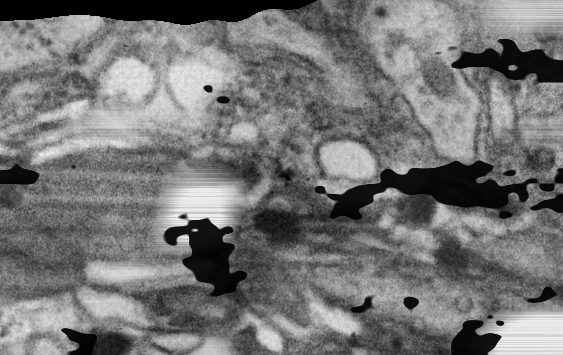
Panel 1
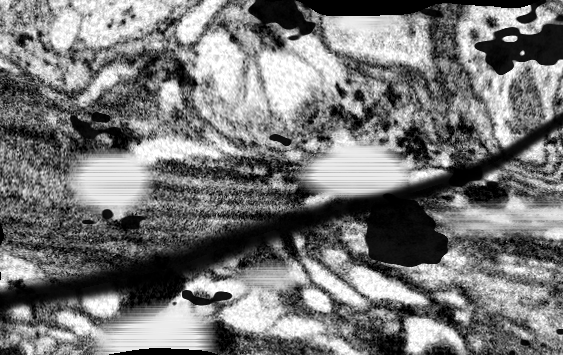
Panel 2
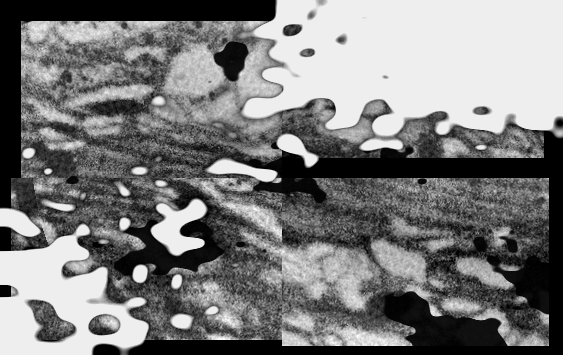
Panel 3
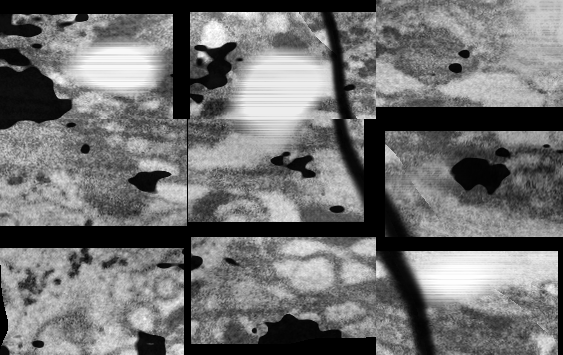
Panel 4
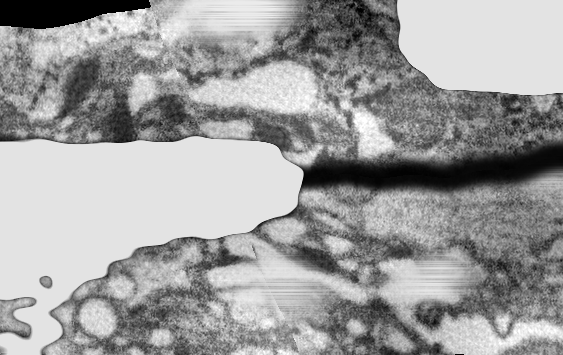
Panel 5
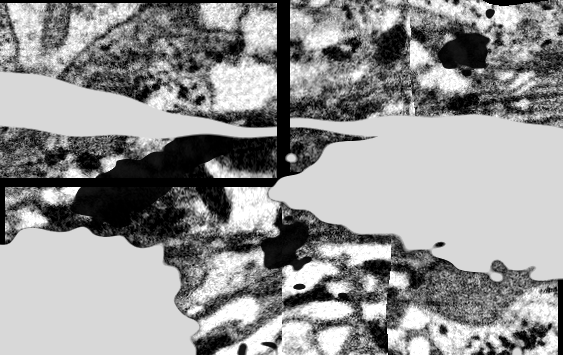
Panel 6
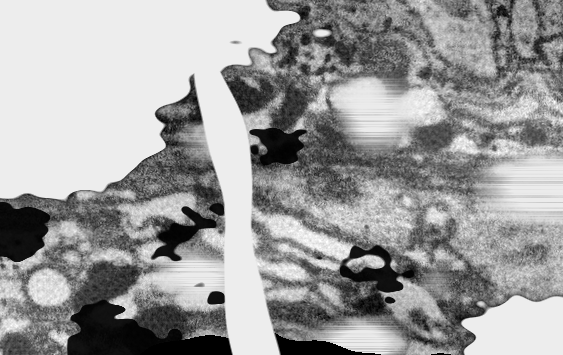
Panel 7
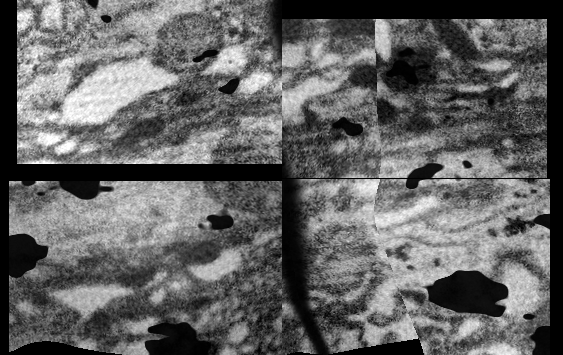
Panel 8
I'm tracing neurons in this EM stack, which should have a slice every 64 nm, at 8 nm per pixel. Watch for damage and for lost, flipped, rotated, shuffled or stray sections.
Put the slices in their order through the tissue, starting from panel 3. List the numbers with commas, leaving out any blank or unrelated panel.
3, 1, 2, 7, 6, 5, 4, 8

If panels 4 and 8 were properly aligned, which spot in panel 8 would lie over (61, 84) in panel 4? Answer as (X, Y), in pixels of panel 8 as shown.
(505, 89)

